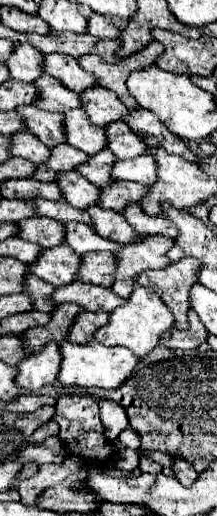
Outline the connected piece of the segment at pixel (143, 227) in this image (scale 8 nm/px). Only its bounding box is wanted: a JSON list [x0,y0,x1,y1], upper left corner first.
[124,204,176,238]

